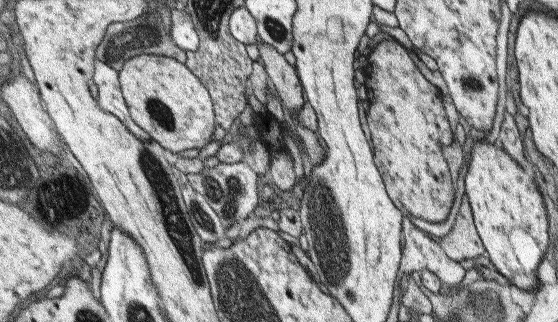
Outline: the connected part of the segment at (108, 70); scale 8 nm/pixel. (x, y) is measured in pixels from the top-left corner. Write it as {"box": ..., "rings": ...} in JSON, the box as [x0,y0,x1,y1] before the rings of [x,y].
{"box":[94,60,151,141],"rings":[[[97,60],[95,64],[94,83],[98,87],[98,101],[103,110],[114,113],[126,125],[130,125],[130,131],[140,141],[150,141],[151,137],[142,127],[136,125],[132,117],[129,105],[121,88],[119,71],[108,65],[105,61]]]}

